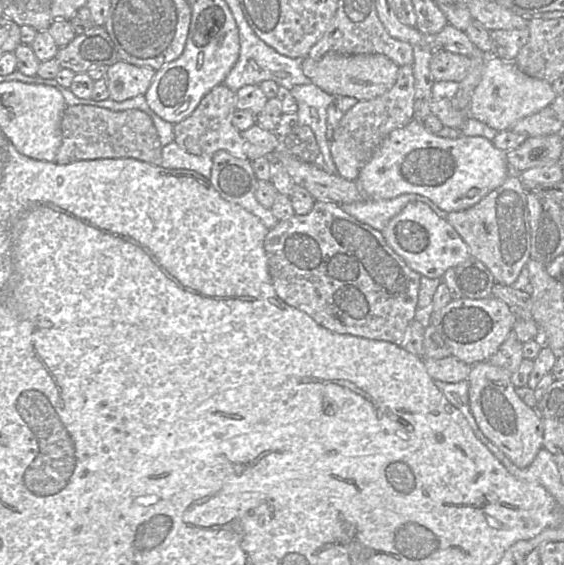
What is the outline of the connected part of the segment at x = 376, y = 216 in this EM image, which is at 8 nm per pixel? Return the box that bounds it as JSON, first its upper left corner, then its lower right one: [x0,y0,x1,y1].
[342,193,448,230]

